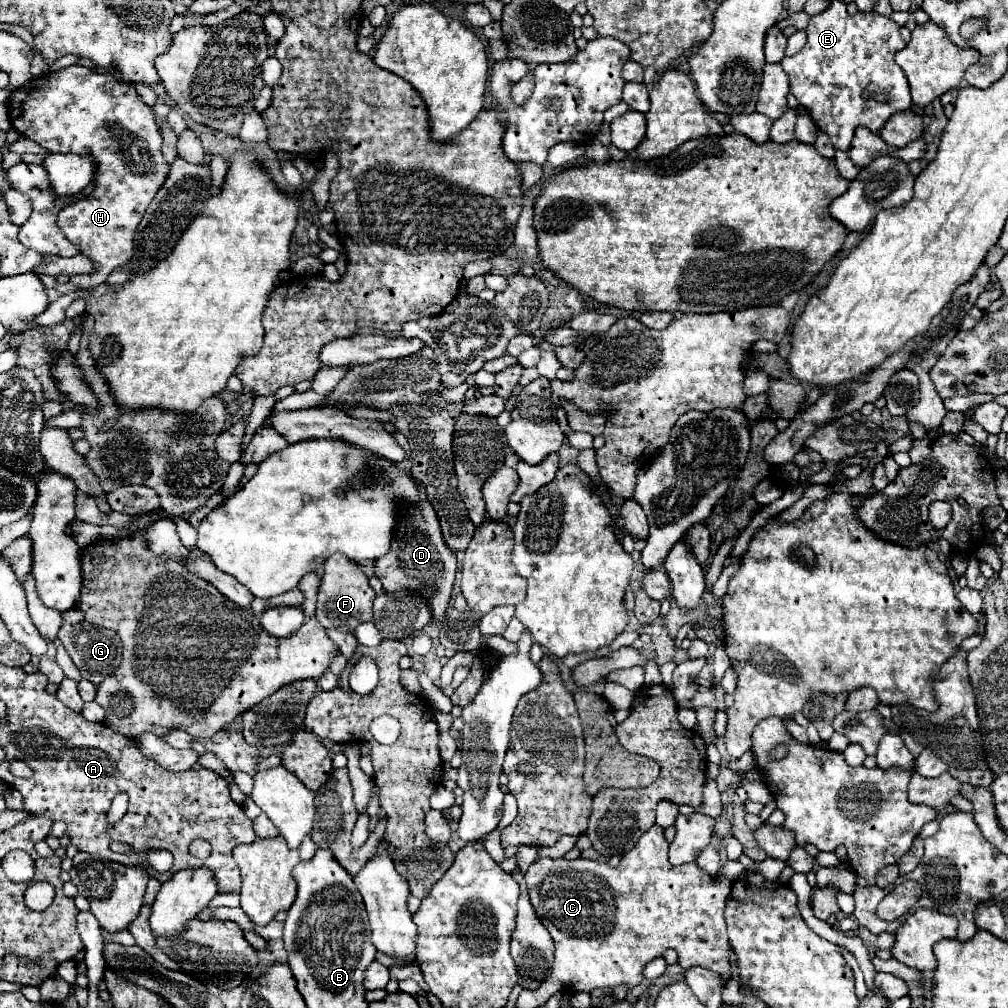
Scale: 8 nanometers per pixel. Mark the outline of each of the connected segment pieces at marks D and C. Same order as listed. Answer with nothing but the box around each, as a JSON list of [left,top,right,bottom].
[[375,488,457,624],[525,824,731,992]]

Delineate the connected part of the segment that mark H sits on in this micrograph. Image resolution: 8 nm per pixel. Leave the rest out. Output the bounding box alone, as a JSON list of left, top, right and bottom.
[9,64,169,290]

